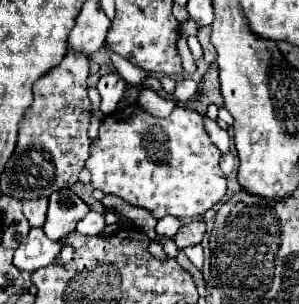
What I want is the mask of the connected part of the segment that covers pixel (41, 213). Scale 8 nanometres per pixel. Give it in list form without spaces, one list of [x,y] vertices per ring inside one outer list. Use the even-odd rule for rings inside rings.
[[[39,198],[39,200],[23,202],[23,214],[31,226],[43,226],[47,216],[47,200]]]

